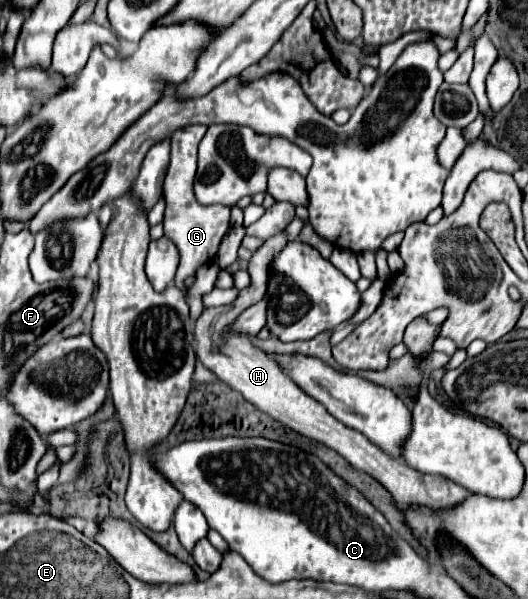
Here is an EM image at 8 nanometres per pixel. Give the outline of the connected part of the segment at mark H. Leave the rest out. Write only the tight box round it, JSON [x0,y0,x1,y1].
[196,229,472,511]

